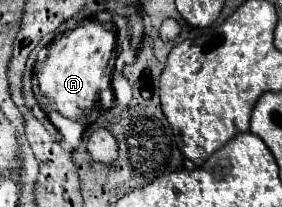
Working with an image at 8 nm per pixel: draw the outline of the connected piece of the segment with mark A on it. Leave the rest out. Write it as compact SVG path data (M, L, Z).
M97 19L85 21L73 31L63 33L49 49L49 57L37 67L39 89L51 99L51 105L69 119L79 119L97 105L99 93L109 87L105 71L113 57L117 33L113 23L101 23Z

